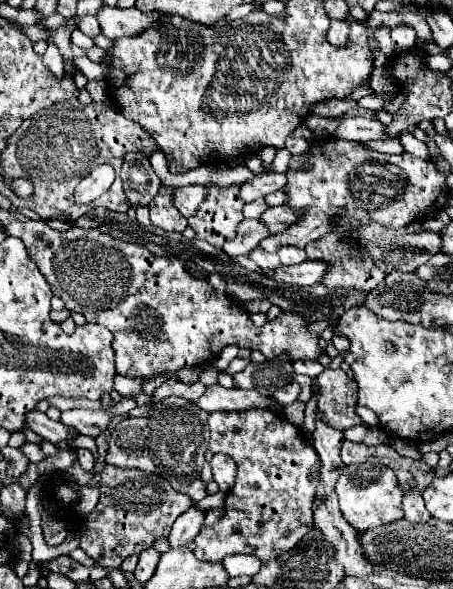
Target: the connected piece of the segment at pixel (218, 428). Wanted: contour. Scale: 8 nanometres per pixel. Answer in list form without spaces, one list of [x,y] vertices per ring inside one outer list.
[[[248,409],[230,413],[210,413],[210,451],[226,453],[242,465],[236,473],[236,483],[226,495],[224,517],[212,527],[202,527],[194,537],[194,555],[202,561],[222,561],[232,553],[250,553],[262,561],[270,561],[286,551],[290,551],[298,541],[312,529],[312,497],[320,481],[320,459],[314,447],[296,433],[296,427],[286,421],[282,413],[268,409]]]

